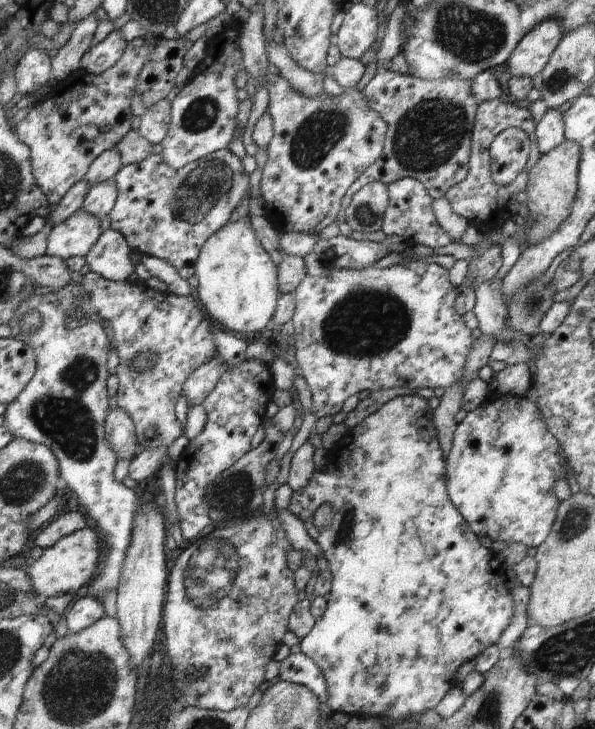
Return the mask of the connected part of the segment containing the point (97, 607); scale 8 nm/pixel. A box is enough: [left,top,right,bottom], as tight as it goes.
[67,596,107,634]

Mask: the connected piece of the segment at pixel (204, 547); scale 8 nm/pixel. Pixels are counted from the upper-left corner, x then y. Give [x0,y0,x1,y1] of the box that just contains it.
[165,510,301,712]

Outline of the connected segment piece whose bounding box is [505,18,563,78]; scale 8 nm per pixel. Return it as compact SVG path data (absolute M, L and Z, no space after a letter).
M555 18L539 22L519 40L517 48L505 62L509 78L533 78L537 72L541 72L561 38L561 24Z

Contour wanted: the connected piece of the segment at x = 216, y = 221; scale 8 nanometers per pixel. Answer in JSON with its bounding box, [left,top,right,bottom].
[111,150,249,280]

